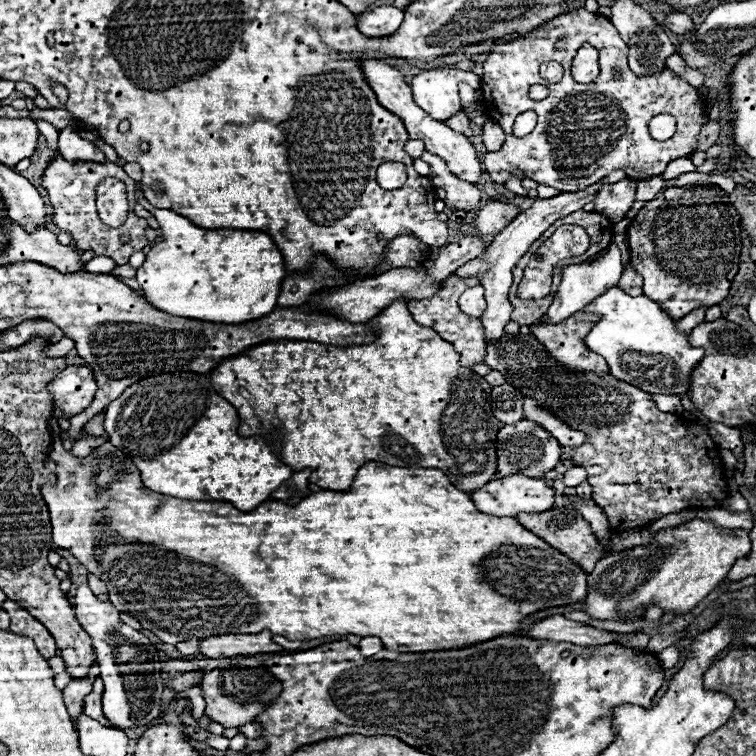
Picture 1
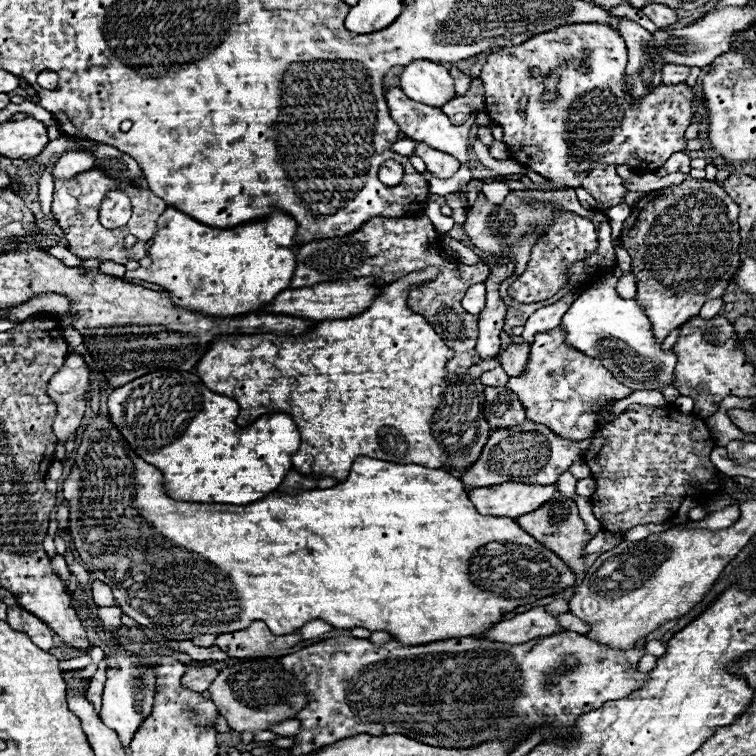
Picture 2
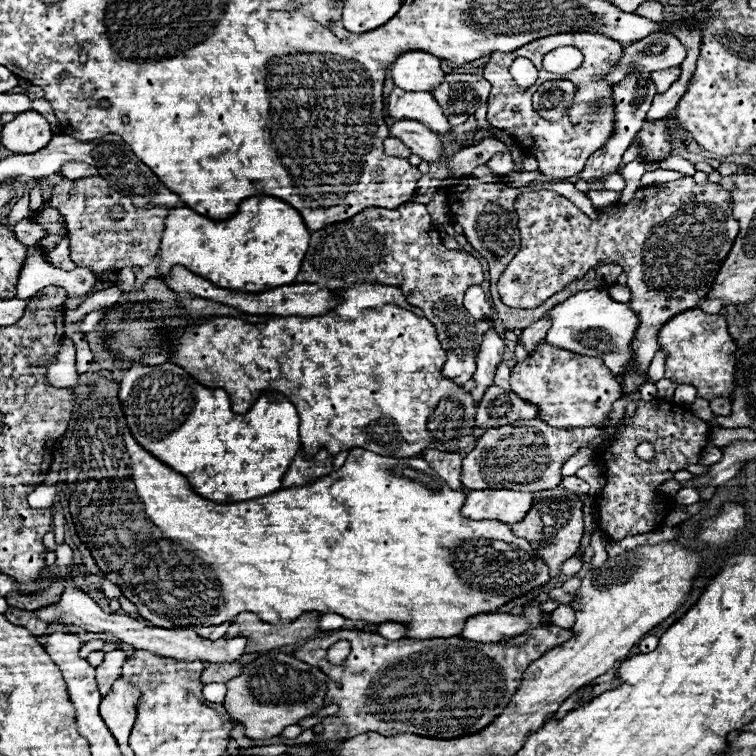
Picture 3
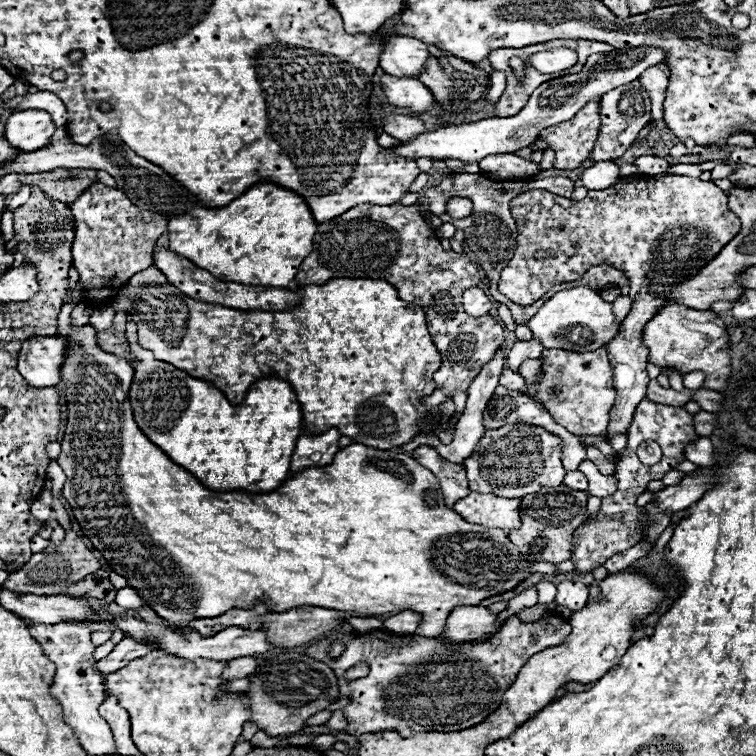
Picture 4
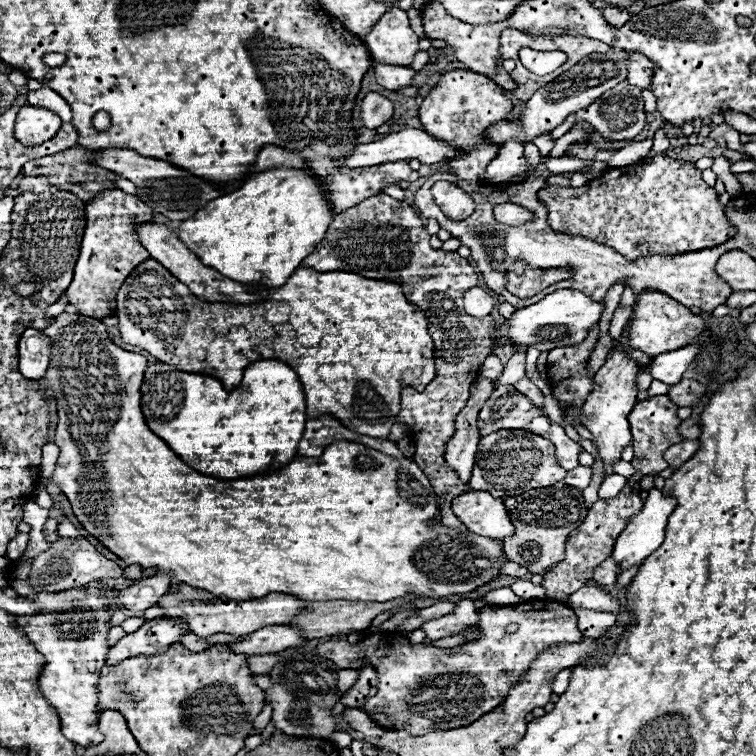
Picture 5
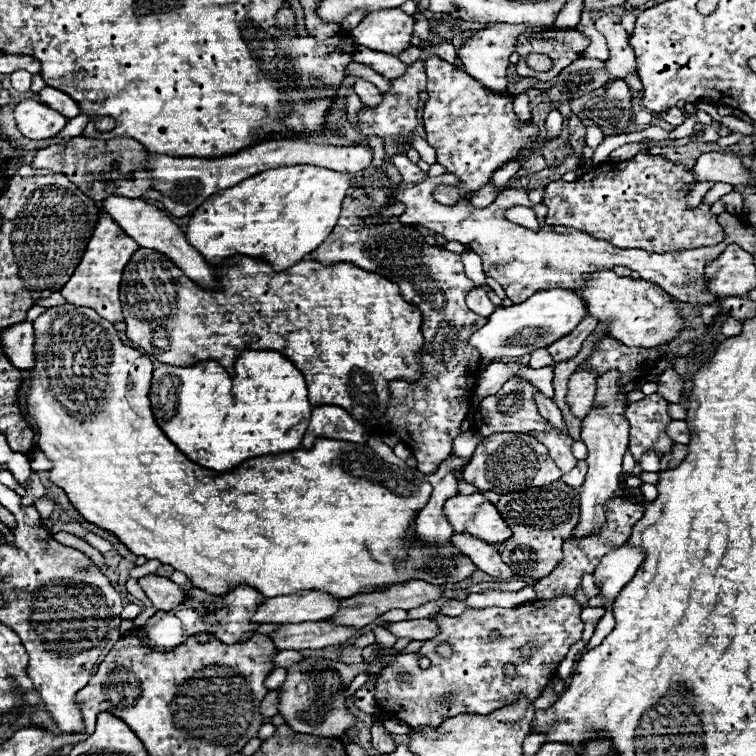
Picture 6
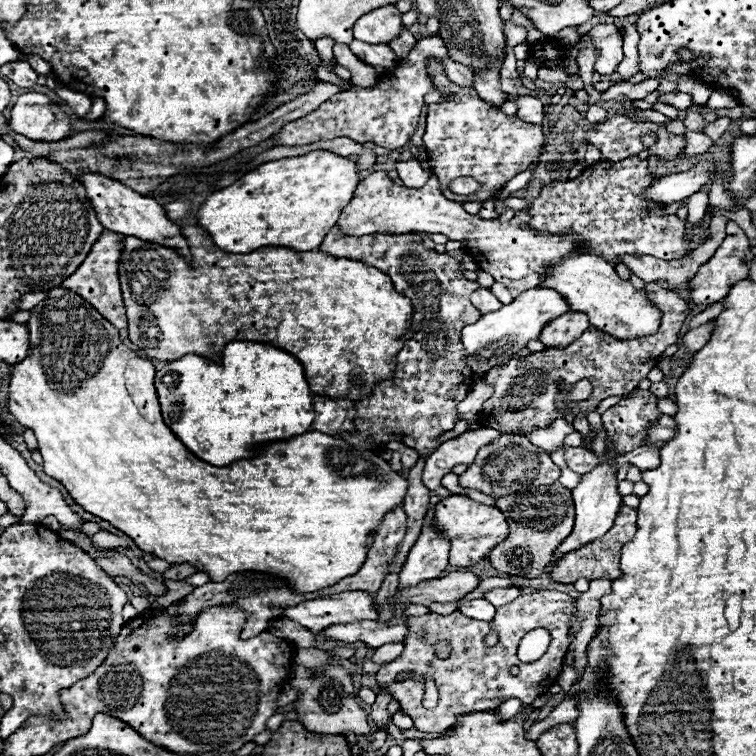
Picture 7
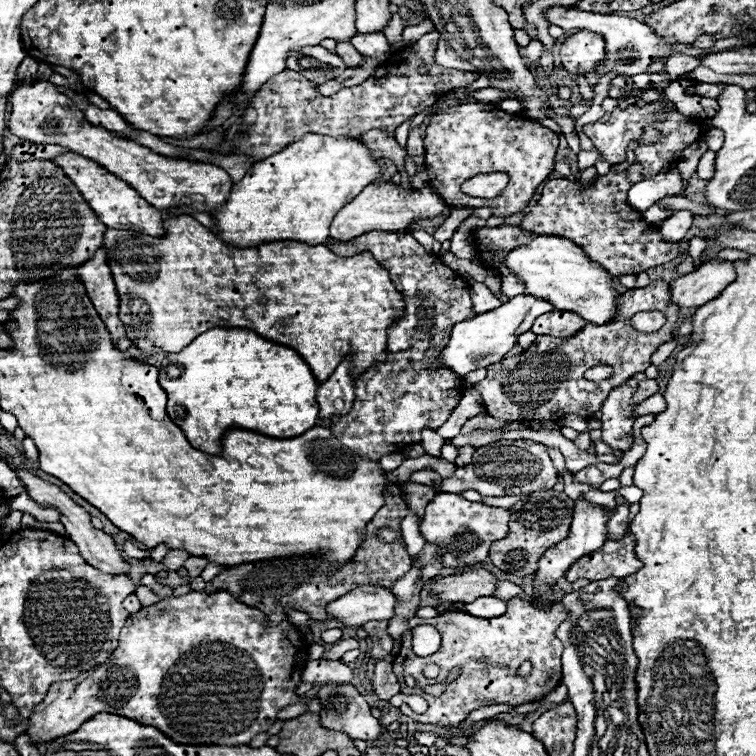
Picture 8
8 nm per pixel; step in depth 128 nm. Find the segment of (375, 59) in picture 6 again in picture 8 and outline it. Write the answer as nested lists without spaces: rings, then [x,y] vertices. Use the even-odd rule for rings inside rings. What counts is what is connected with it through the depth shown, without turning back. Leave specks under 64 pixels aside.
[[[370,32],[370,34],[356,34],[352,38],[354,48],[362,54],[362,56],[370,56],[370,58],[384,58],[386,52],[390,52],[390,46],[384,38],[382,32]]]

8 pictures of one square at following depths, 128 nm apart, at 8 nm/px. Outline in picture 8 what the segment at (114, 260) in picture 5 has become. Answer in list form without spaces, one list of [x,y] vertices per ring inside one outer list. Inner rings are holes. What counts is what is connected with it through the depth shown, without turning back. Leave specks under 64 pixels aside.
[[[102,248],[96,250],[96,254],[78,268],[78,276],[82,276],[88,296],[92,300],[94,308],[98,310],[102,322],[106,324],[106,328],[112,336],[112,342],[118,344],[118,340],[124,336],[124,326],[118,320],[116,286],[112,282],[110,268],[106,264],[106,254],[102,252]]]

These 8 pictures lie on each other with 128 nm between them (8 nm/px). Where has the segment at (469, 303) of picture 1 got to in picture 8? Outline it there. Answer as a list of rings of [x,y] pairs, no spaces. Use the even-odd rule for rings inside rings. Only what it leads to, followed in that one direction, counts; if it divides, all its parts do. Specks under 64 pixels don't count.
[[[474,282],[470,286],[470,296],[472,296],[472,304],[474,304],[476,314],[490,312],[490,310],[494,310],[494,308],[498,308],[502,304],[482,282]]]

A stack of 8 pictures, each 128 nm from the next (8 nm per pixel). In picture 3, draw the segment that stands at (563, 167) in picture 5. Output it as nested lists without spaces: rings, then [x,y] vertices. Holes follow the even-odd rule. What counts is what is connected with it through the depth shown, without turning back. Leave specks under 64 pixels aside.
[[[496,154],[496,156],[492,156],[492,158],[488,160],[486,166],[488,166],[494,174],[498,174],[498,176],[508,176],[508,174],[516,172],[516,164],[514,164],[514,160],[512,160],[510,154]],[[618,172],[604,176],[604,178],[600,180],[600,184],[602,184],[602,188],[604,188],[604,190],[614,190],[614,192],[620,192],[620,190],[626,186],[624,178],[622,178]]]

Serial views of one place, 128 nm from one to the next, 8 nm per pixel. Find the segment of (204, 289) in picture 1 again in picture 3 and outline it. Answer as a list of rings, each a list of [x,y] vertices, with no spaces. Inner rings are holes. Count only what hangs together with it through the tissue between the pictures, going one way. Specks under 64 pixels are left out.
[[[274,196],[242,200],[238,212],[228,220],[212,220],[186,206],[174,208],[166,216],[160,242],[160,276],[166,276],[174,264],[182,264],[220,288],[264,292],[266,288],[278,288],[296,280],[308,242],[310,232],[300,212]]]

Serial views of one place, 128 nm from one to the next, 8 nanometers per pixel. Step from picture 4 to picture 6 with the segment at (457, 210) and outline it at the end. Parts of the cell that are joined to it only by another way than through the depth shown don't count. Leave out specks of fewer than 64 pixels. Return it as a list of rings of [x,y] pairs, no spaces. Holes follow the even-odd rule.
[[[430,56],[426,62],[428,74],[428,100],[424,106],[426,140],[436,150],[436,162],[462,180],[460,186],[440,185],[434,190],[434,198],[440,204],[456,204],[460,198],[472,196],[492,174],[512,162],[522,160],[532,150],[532,142],[538,140],[538,126],[532,122],[520,124],[512,112],[512,96],[498,96],[486,92],[476,80],[472,80],[462,68],[444,62],[438,56]]]

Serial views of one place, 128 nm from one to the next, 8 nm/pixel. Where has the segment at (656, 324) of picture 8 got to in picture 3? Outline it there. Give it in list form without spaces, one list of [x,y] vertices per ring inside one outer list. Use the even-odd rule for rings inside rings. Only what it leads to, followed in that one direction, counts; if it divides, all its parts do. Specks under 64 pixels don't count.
[[[700,308],[684,310],[672,316],[658,332],[660,350],[666,352],[666,378],[676,384],[694,384],[698,396],[712,400],[716,396],[732,396],[732,374],[734,374],[734,352],[726,320],[720,314],[704,314]]]

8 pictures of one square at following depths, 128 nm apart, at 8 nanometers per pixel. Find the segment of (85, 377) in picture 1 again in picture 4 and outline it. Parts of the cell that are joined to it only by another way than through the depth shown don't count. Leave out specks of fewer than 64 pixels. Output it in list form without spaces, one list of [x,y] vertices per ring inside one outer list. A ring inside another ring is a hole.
[[[32,336],[24,340],[18,372],[30,386],[56,386],[60,380],[58,364],[62,364],[62,348],[66,348],[66,340],[58,336]]]

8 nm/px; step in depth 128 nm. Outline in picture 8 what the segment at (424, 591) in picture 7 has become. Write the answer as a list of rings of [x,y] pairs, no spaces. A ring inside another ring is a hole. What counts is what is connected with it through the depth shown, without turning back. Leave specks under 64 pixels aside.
[[[480,568],[442,578],[440,582],[432,584],[432,596],[446,602],[468,604],[480,596],[492,596],[496,588],[498,588],[498,578],[492,572]]]

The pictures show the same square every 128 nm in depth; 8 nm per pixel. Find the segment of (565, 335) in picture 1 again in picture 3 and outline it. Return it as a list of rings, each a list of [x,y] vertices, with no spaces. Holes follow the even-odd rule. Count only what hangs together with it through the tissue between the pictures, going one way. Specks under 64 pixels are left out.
[[[544,340],[522,364],[512,368],[510,384],[518,396],[538,406],[540,418],[552,428],[606,428],[612,404],[622,396],[616,376],[600,358],[580,356],[564,348],[550,346]]]

